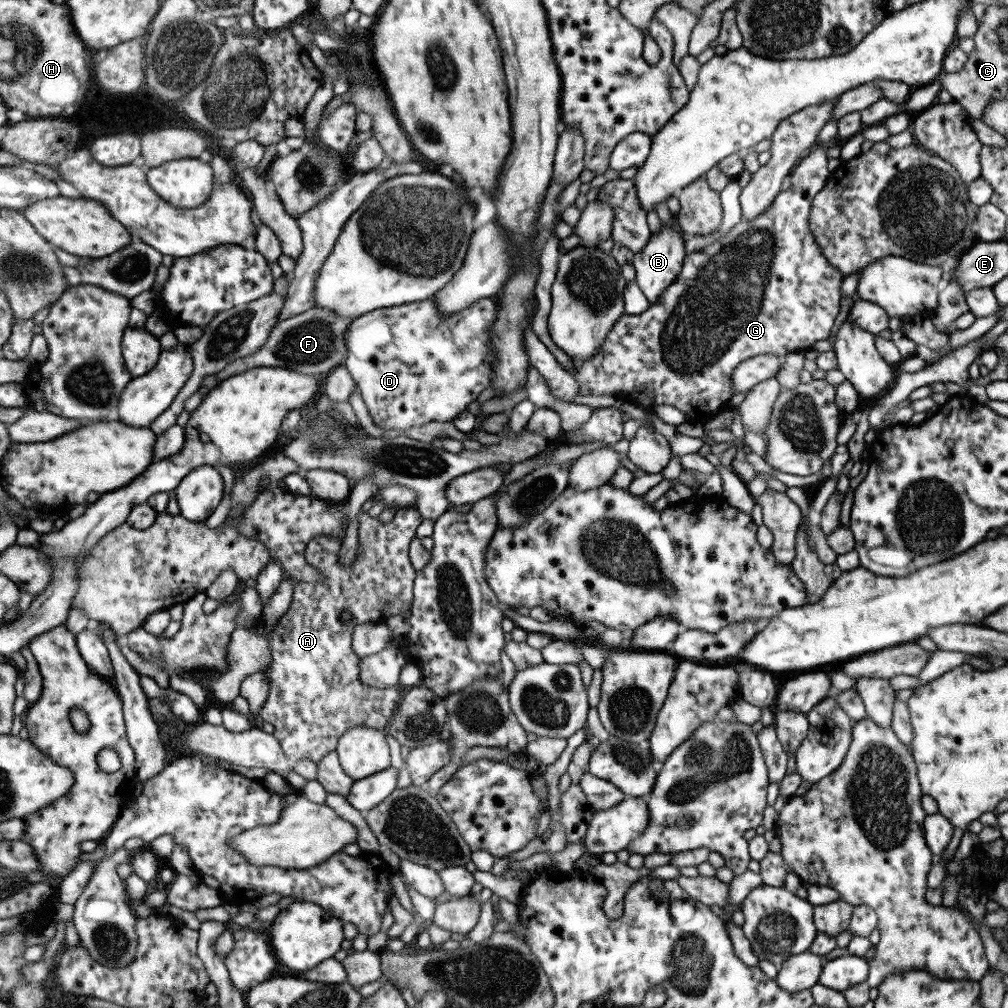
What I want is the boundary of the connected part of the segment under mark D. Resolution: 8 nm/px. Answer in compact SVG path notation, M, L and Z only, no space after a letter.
M434 295L429 298L422 299L417 302L403 303L397 306L390 306L372 310L370 313L362 314L354 318L350 322L350 326L345 332L345 360L342 365L349 371L351 378L354 379L354 384L361 395L362 401L366 406L368 415L371 417L371 422L376 424L379 428L387 428L393 430L407 430L408 428L419 428L428 422L451 422L452 420L467 408L483 392L485 388L489 387L492 381L492 362L494 362L494 348L489 342L489 329L494 324L496 319L496 307L492 298L487 297L484 299L476 300L471 303L471 306L465 307L456 313L451 313L446 317L438 315L438 308L434 301Z

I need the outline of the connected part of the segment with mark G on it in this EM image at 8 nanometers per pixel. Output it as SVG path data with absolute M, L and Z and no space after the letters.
M814 143L791 169L789 174L790 185L787 187L787 190L779 191L773 202L771 202L769 209L765 210L765 213L761 213L759 217L753 218L751 221L740 221L729 230L729 233L717 239L717 242L701 250L687 254L683 258L682 268L678 277L667 286L666 290L663 290L655 303L651 303L647 307L647 310L644 310L641 314L630 315L623 313L615 321L615 324L611 326L611 330L605 334L605 340L601 342L598 351L588 359L582 361L571 359L571 364L574 366L574 373L571 375L576 380L578 394L587 394L587 396L613 396L621 401L633 403L645 410L651 411L655 406L659 406L659 404L669 404L669 406L674 406L677 410L683 412L686 422L699 421L704 423L705 418L713 417L718 413L734 393L730 375L740 362L762 354L774 354L783 358L787 353L802 352L810 349L813 343L819 340L826 340L829 336L831 326L833 326L833 320L835 320L835 316L839 312L839 300L842 298L840 286L843 276L839 270L835 270L833 266L829 266L827 258L821 256L822 251L819 250L817 242L813 240L811 230L809 230L809 222L807 222L809 209L811 209L811 199L825 186L826 178L830 173L827 171L826 166L827 158L823 149Z

